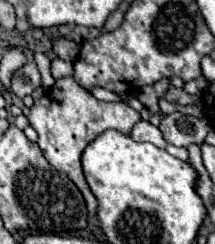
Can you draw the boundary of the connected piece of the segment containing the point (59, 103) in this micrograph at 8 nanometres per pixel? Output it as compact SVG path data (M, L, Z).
M61 78L55 82L55 86L45 92L39 100L35 100L31 114L27 116L29 124L37 130L39 134L39 148L43 152L43 156L47 158L47 162L65 172L75 186L81 190L85 202L87 202L87 210L89 214L97 212L97 200L91 194L83 170L81 170L81 154L83 148L101 132L105 130L117 130L123 134L131 134L131 128L141 120L139 112L135 112L129 104L125 102L103 102L93 98L87 90L83 90L73 78Z

